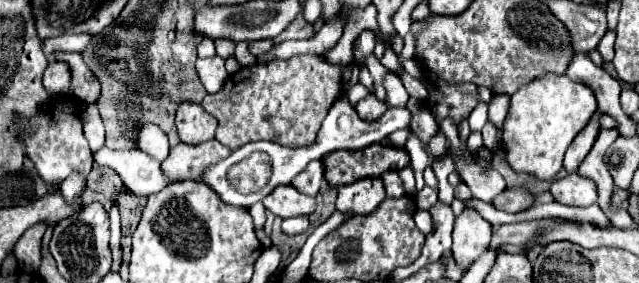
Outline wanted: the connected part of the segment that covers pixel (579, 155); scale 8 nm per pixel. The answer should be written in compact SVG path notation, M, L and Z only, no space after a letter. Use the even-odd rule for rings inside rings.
M598 110L596 116L592 116L588 128L584 128L584 132L580 132L580 136L576 136L576 140L570 144L570 148L566 150L566 156L564 156L564 168L568 172L576 172L576 168L580 166L580 162L584 160L584 156L590 152L598 132L600 132L600 122L598 118L602 116L602 112Z

